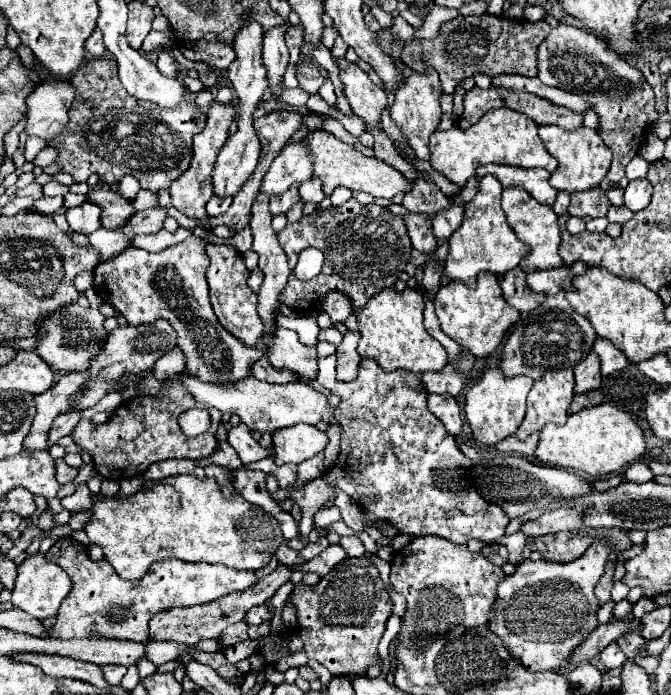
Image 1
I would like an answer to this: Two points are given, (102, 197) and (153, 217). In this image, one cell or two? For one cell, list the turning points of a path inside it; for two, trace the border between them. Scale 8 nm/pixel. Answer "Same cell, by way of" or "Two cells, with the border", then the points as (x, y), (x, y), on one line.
Two cells, with the border (116, 231), (117, 228), (124, 226), (125, 222), (136, 212)

